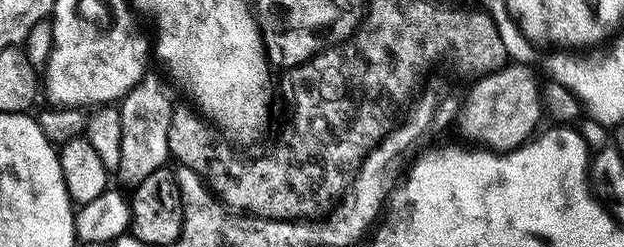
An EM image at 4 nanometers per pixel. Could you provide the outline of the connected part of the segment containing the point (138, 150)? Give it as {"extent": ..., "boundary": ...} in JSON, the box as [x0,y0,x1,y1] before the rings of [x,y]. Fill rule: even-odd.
{"extent":[114,74,174,187],"boundary":[[[147,74],[133,87],[119,104],[121,117],[120,163],[114,175],[124,185],[135,187],[144,177],[157,174],[166,159],[169,160],[167,133],[174,116],[170,102],[156,105],[156,79]]]}

